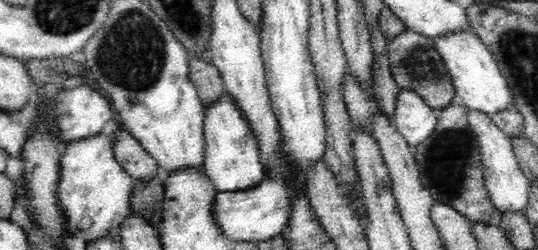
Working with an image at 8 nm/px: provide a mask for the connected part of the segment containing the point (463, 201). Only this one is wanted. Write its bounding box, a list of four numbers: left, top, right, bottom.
[413,103,501,226]

